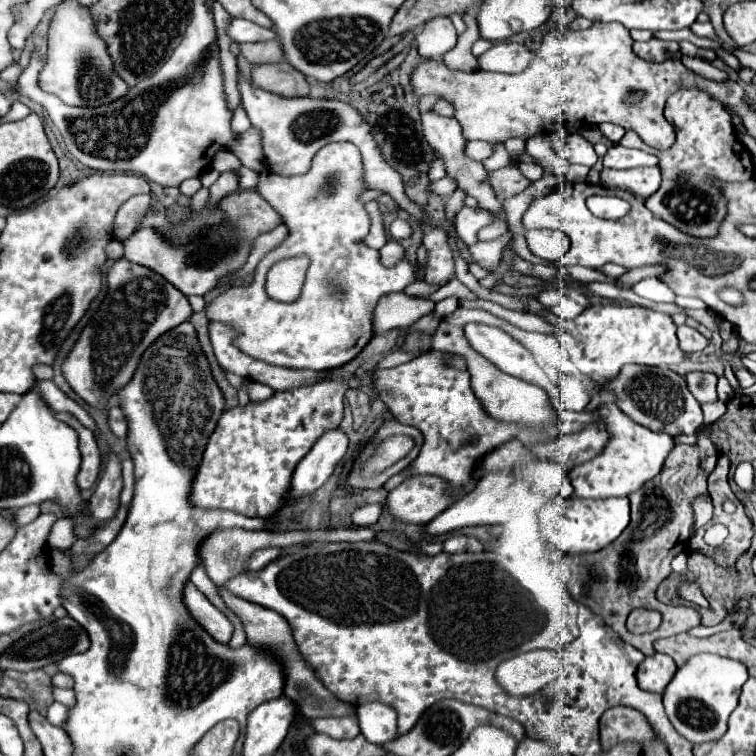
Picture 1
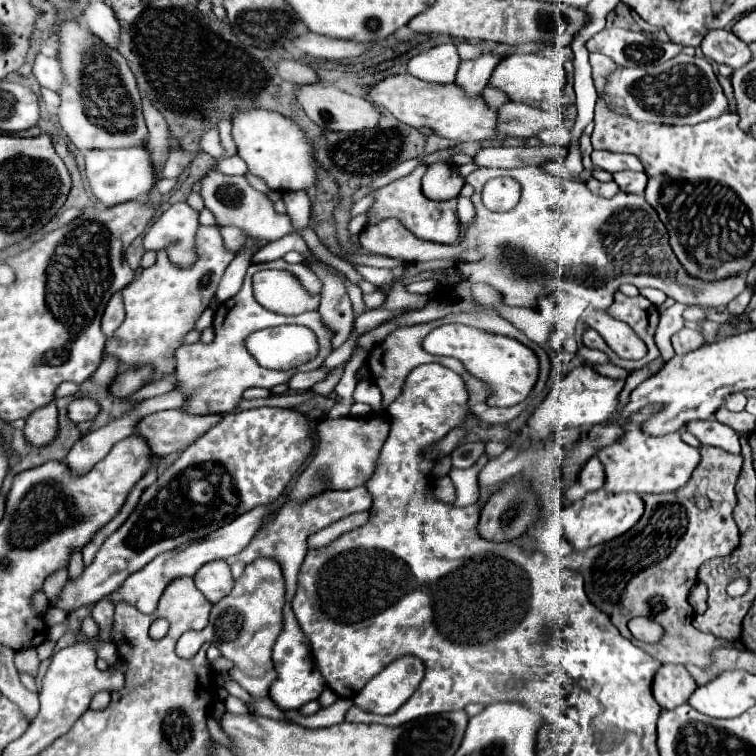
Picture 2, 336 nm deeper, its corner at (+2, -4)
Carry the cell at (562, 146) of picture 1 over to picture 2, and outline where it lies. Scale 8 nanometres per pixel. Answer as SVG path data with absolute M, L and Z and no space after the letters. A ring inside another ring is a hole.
M541 145L541 147L483 147L475 153L473 163L479 167L517 167L517 165L541 165L545 161L565 161L567 147Z

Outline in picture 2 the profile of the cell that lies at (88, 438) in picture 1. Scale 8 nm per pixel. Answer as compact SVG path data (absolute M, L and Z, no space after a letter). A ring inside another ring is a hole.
M51 401L43 409L33 411L27 417L27 425L23 431L31 445L39 447L39 445L53 441L57 435L57 407L55 407L55 403Z

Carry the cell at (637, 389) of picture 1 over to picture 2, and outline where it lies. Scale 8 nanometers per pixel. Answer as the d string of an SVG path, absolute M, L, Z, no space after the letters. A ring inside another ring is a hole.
M717 419L691 421L691 423L687 423L685 431L691 431L693 435L697 435L701 445L719 447L719 449L725 449L725 451L729 451L733 455L741 453L739 435L733 429L729 429L727 425L721 425Z

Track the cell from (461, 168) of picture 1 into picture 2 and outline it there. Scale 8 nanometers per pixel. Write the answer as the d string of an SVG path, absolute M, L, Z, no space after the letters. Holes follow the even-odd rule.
M433 163L423 177L423 193L433 201L449 201L459 195L465 179L461 179L451 165Z

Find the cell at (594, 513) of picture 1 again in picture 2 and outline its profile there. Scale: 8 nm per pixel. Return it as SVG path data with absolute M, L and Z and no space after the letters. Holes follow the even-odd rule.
M605 489L587 493L583 499L573 501L569 507L565 507L563 513L565 535L575 551L595 547L629 531L641 519L643 507L645 503L639 493L605 493Z

